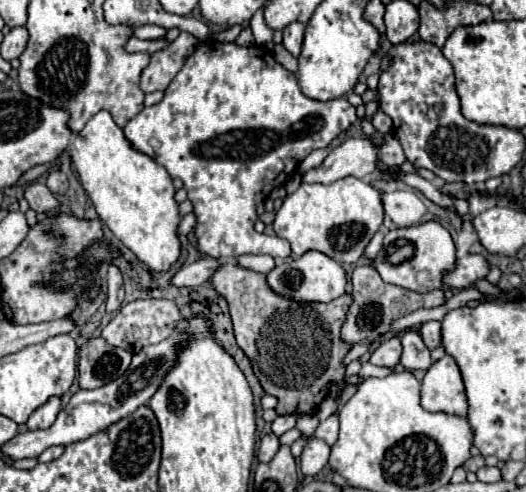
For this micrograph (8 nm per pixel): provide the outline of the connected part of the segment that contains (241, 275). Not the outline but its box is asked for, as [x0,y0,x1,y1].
[209,263,351,415]

